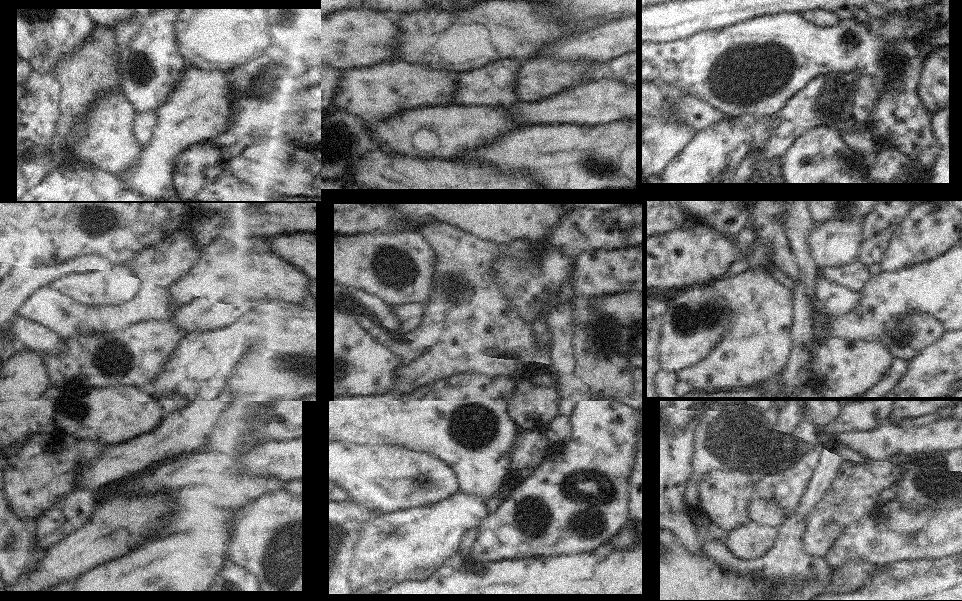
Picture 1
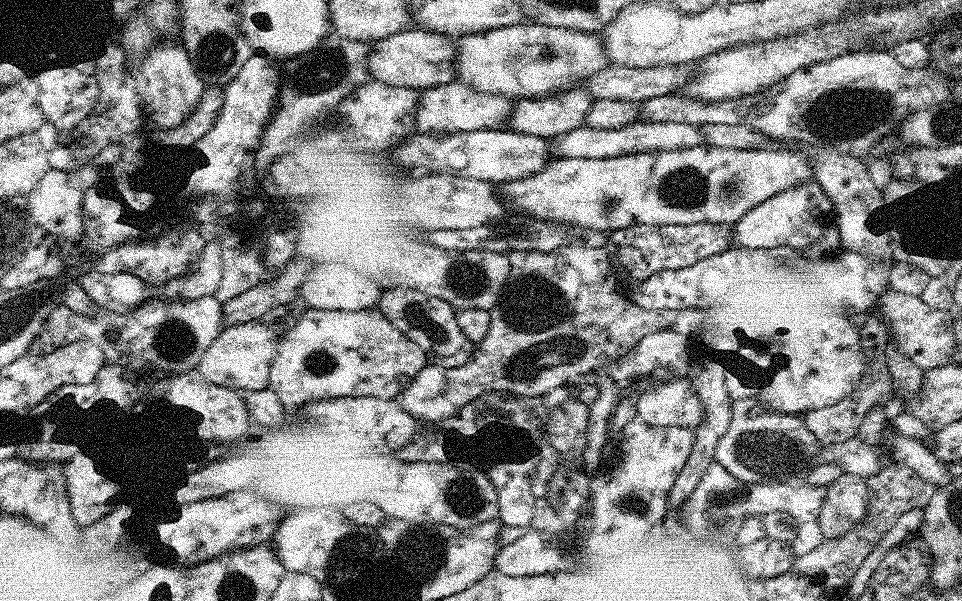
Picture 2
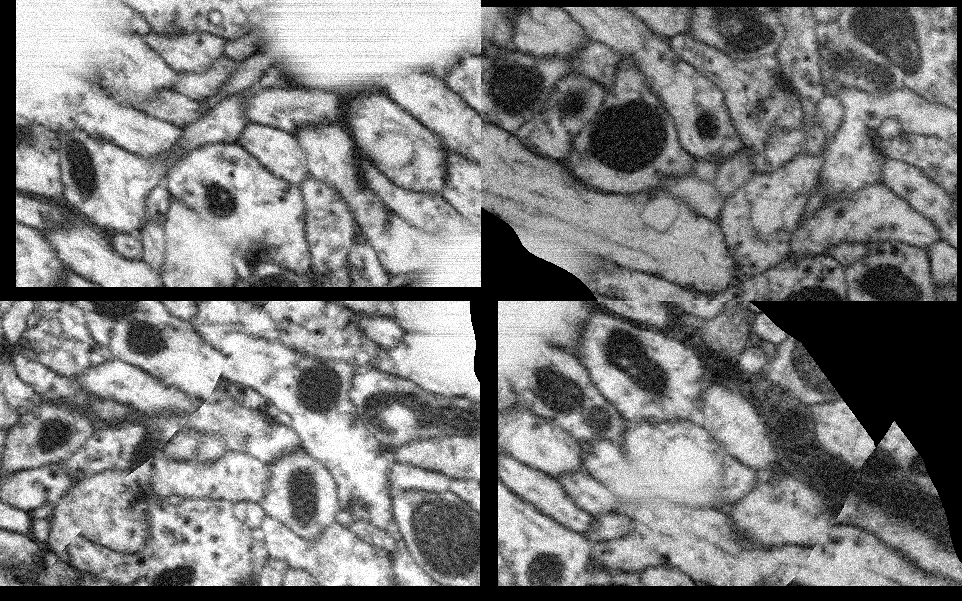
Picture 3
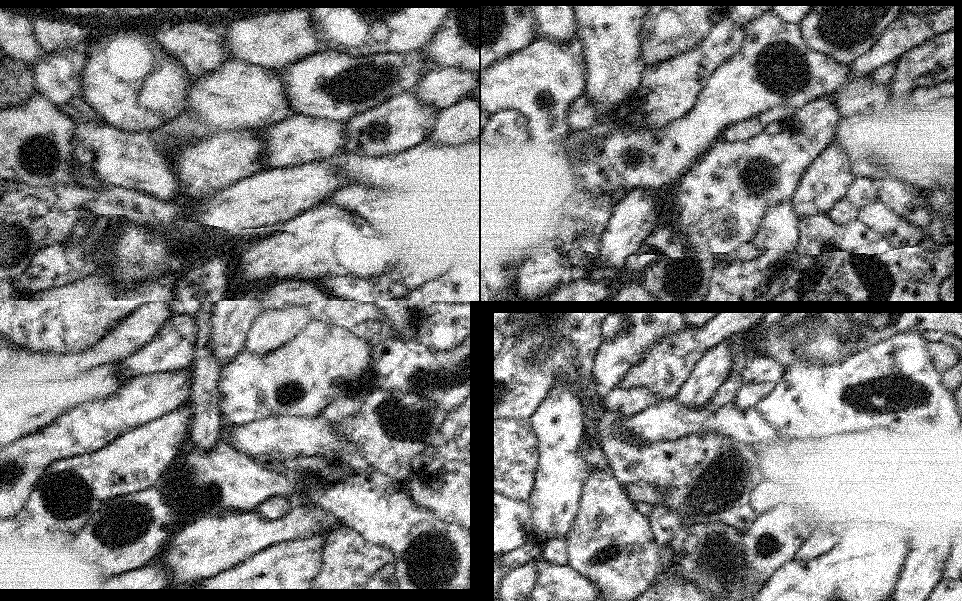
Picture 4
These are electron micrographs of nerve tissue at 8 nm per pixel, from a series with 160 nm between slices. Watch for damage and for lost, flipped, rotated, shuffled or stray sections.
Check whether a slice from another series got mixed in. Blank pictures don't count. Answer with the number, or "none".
none

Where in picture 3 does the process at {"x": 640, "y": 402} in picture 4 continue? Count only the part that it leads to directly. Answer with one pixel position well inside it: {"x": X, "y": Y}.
{"x": 934, "y": 203}

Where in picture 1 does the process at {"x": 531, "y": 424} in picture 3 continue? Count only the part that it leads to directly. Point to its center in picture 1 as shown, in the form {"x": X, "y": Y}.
{"x": 494, "y": 86}

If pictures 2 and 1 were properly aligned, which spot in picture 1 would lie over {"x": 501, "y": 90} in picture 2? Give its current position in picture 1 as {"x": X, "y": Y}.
{"x": 402, "y": 62}

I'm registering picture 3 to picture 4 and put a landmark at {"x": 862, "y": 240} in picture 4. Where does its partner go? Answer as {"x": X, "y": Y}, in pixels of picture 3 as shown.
{"x": 228, "y": 549}

